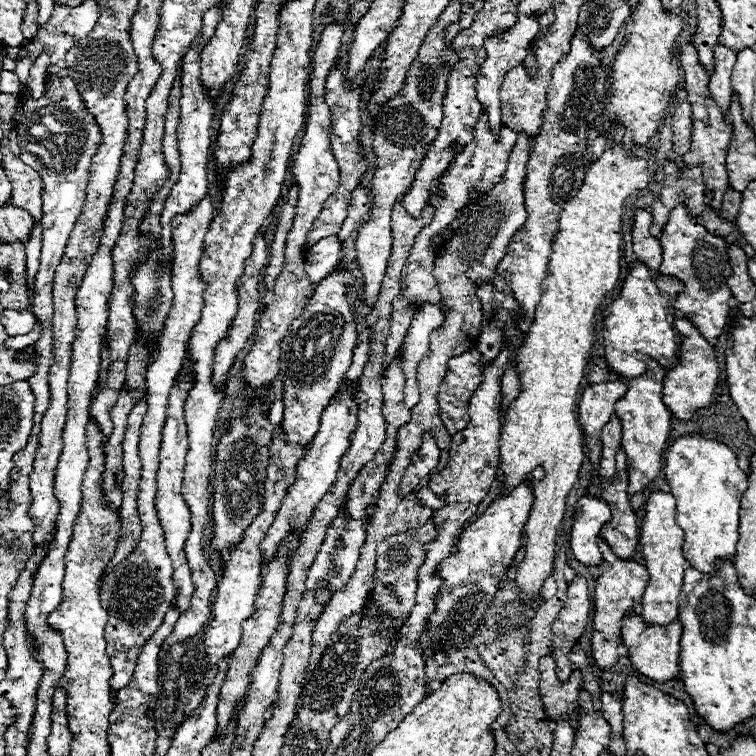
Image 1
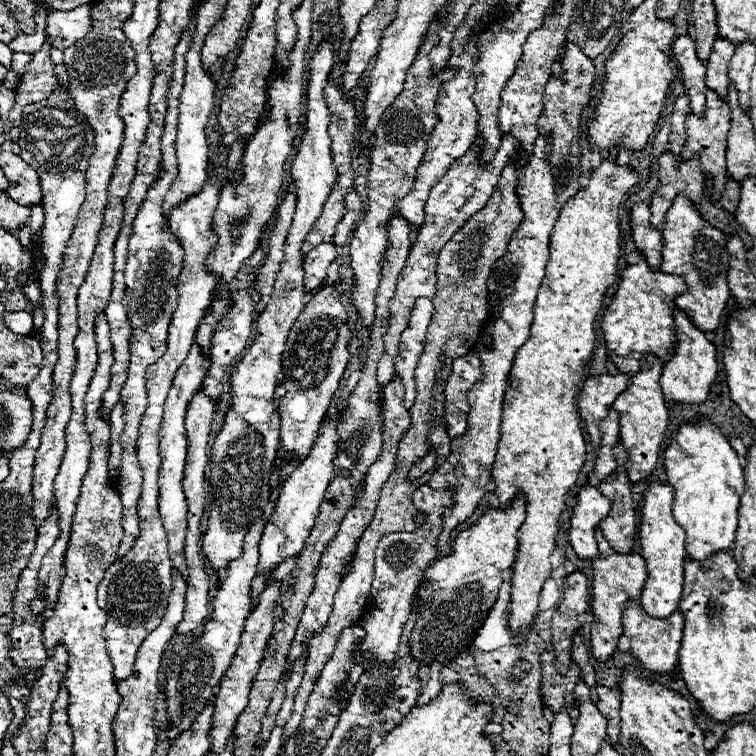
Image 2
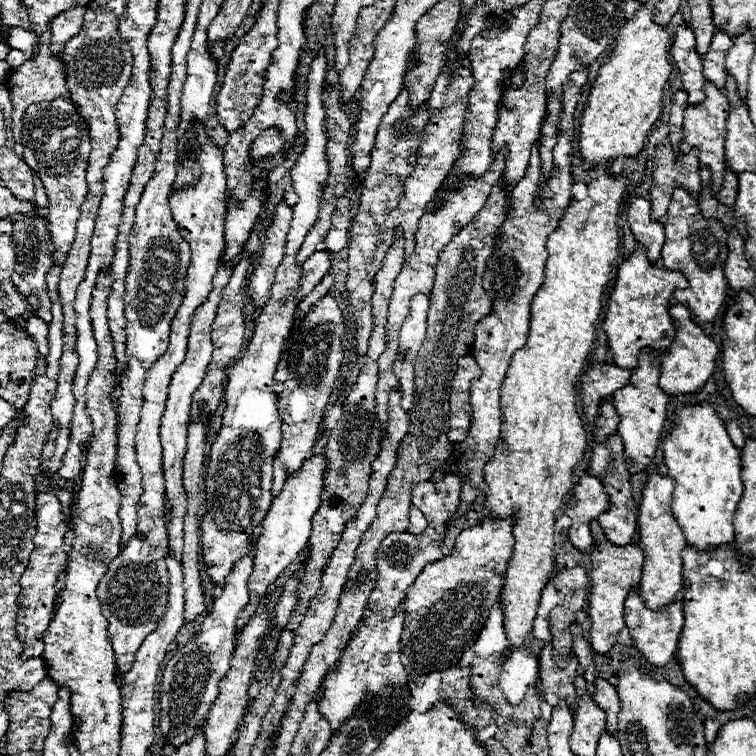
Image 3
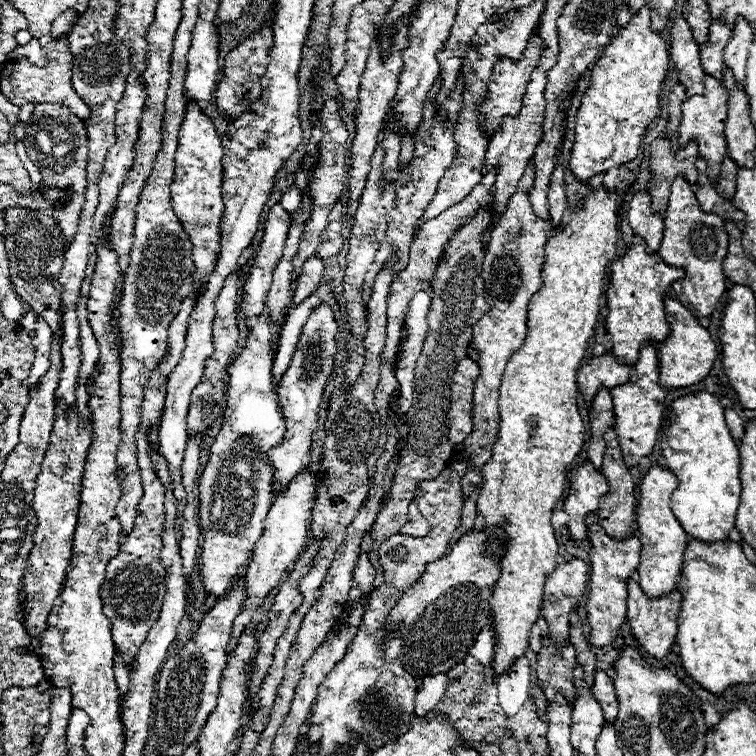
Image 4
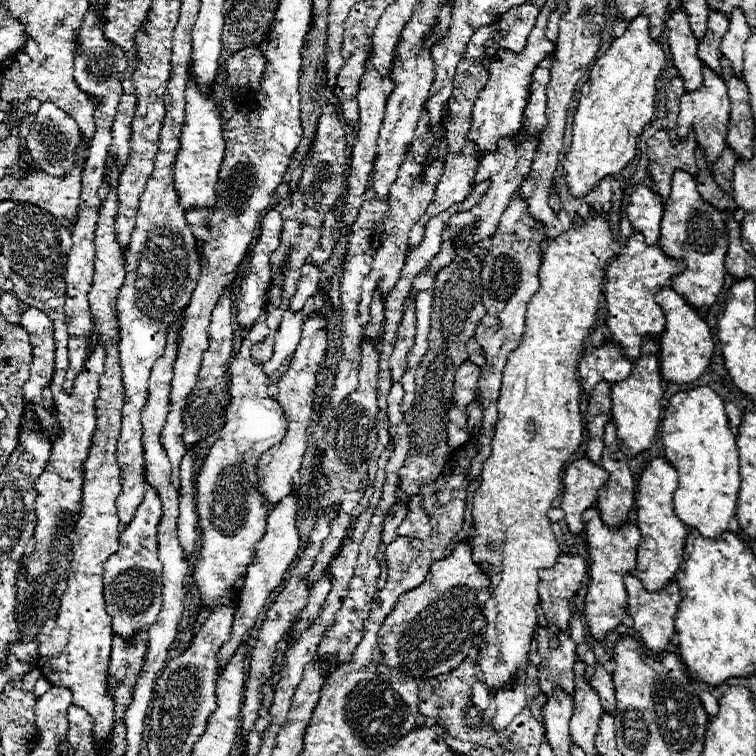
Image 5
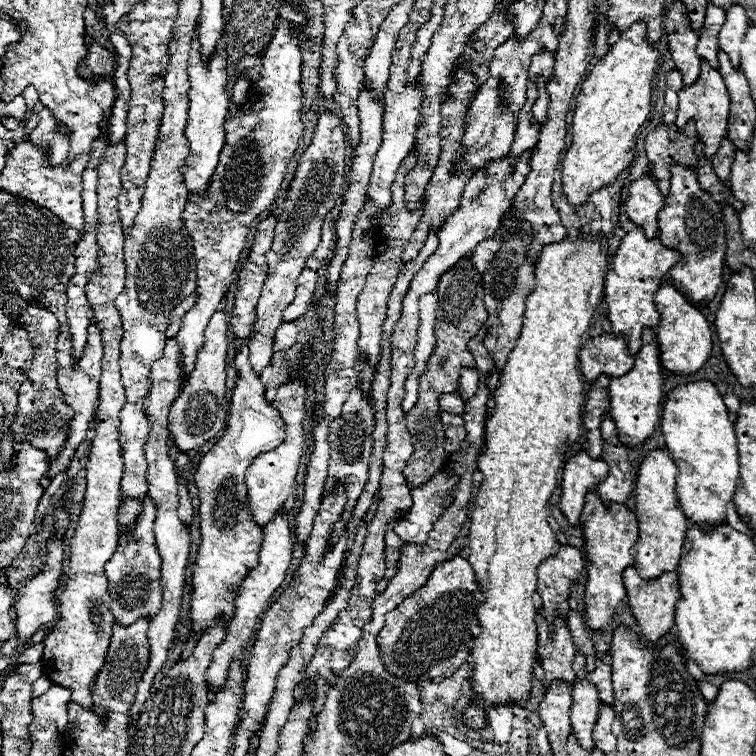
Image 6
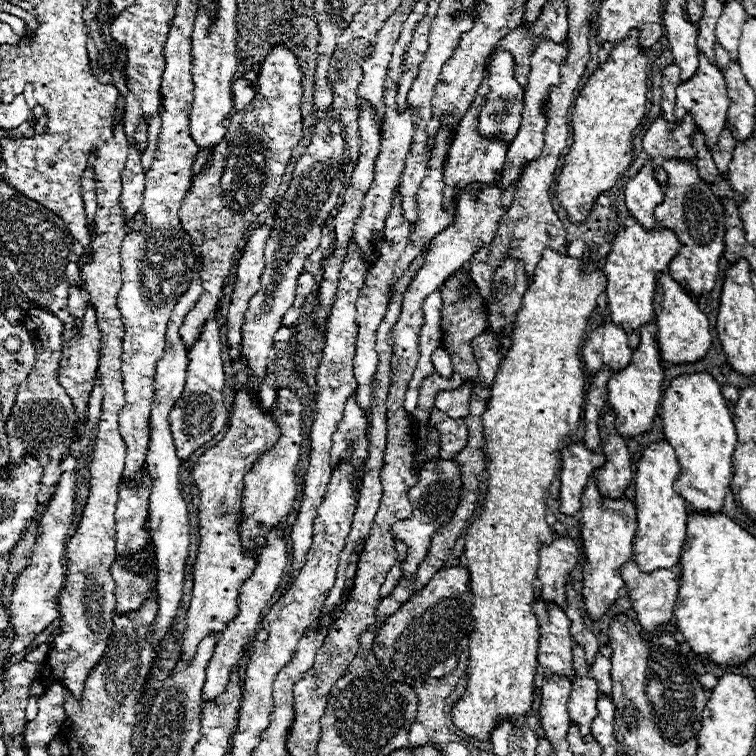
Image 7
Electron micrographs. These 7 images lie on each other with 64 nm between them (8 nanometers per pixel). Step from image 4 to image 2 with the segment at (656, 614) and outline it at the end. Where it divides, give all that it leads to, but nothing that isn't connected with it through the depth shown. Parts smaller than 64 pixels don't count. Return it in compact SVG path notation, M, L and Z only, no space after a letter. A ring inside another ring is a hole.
M628 602L624 608L624 636L630 638L630 652L632 656L642 664L642 668L656 672L656 674L666 674L672 672L678 666L678 650L680 650L680 640L682 640L682 628L684 628L684 616L680 610L676 610L670 618L658 620L648 616L636 602Z

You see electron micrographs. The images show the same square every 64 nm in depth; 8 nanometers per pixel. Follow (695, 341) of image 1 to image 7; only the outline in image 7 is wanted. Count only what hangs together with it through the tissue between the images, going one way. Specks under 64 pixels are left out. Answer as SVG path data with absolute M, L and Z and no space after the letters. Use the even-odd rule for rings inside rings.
M658 274L658 292L654 296L654 312L658 326L658 348L660 356L668 364L694 364L706 356L712 346L710 322L698 304L690 298L680 284L672 280L670 274Z

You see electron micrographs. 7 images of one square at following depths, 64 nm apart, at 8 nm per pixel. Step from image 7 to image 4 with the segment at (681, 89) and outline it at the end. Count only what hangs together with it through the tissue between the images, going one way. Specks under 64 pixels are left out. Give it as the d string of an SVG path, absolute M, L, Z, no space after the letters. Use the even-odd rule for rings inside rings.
M706 76L704 80L704 94L692 96L682 104L682 122L680 122L680 138L678 144L686 146L688 142L696 142L700 148L700 156L708 162L708 174L716 186L716 180L720 176L720 164L726 158L726 138L724 138L724 120L728 116L728 92L726 88L714 80L712 76Z

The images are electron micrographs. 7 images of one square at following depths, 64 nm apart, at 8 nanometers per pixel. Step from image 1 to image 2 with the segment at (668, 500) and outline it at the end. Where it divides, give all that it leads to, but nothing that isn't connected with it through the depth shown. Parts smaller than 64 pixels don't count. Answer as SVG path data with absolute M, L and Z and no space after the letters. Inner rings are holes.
M652 482L644 496L644 508L642 508L642 520L640 520L640 548L642 558L648 568L648 578L644 582L644 592L640 596L642 610L648 612L648 616L666 618L678 610L680 596L682 596L682 580L684 580L684 530L676 524L672 516L672 504L674 504L674 488L664 486L660 482Z

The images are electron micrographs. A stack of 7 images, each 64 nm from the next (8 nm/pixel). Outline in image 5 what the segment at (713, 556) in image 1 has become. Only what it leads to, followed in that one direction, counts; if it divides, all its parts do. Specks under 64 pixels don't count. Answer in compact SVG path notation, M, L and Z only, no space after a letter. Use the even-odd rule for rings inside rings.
M710 386L674 394L660 424L660 440L664 458L678 472L678 488L674 492L676 516L688 530L698 530L706 538L728 532L740 492L740 466L736 436L730 430L722 398Z

